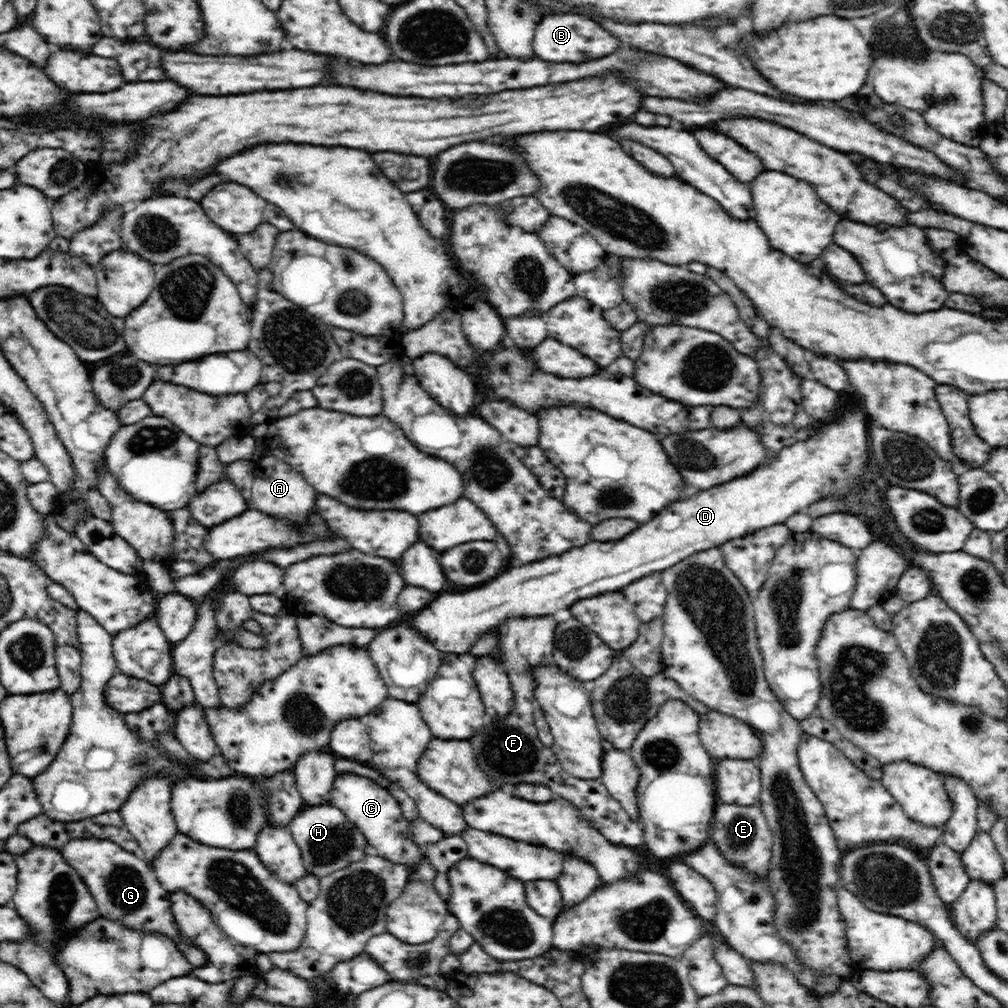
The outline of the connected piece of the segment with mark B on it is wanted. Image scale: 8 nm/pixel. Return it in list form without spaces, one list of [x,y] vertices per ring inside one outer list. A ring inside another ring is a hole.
[[[573,12],[543,16],[534,32],[533,42],[534,56],[550,62],[599,59],[613,53],[620,44],[623,44],[592,19]]]

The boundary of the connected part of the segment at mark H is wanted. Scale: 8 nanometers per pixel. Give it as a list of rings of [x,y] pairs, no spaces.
[[[304,803],[298,816],[294,816],[294,820],[290,821],[288,828],[300,848],[306,872],[318,878],[345,869],[366,855],[367,841],[364,833],[332,803],[314,806]]]

